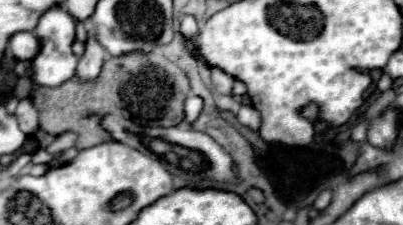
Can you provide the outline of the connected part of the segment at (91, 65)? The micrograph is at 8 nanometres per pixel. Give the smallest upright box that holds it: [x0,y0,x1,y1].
[77,35,107,81]

